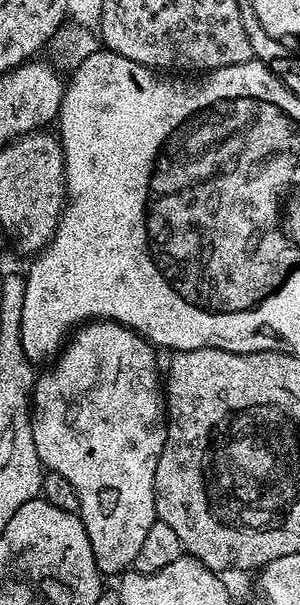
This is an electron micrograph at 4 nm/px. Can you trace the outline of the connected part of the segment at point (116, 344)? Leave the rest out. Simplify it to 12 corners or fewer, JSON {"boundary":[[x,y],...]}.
{"boundary":[[98,319],[33,384],[35,449],[97,570],[158,522],[152,343]]}

